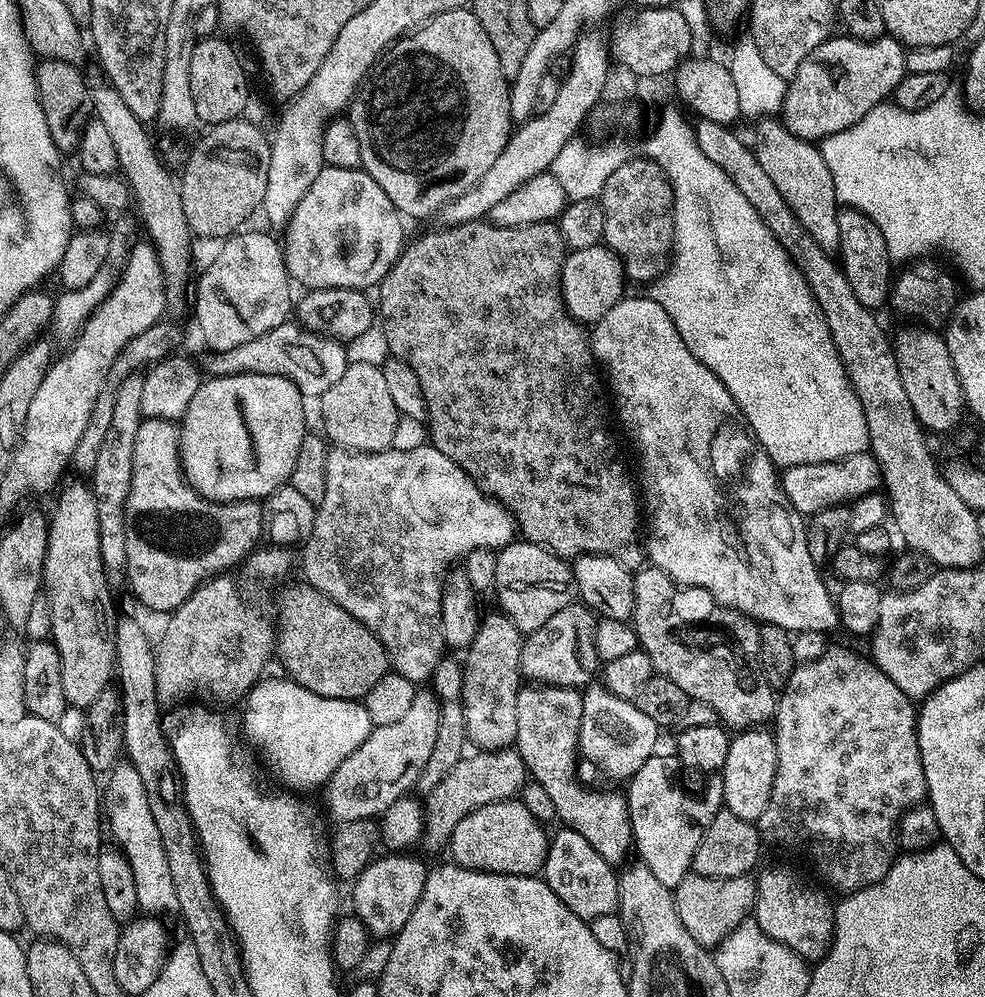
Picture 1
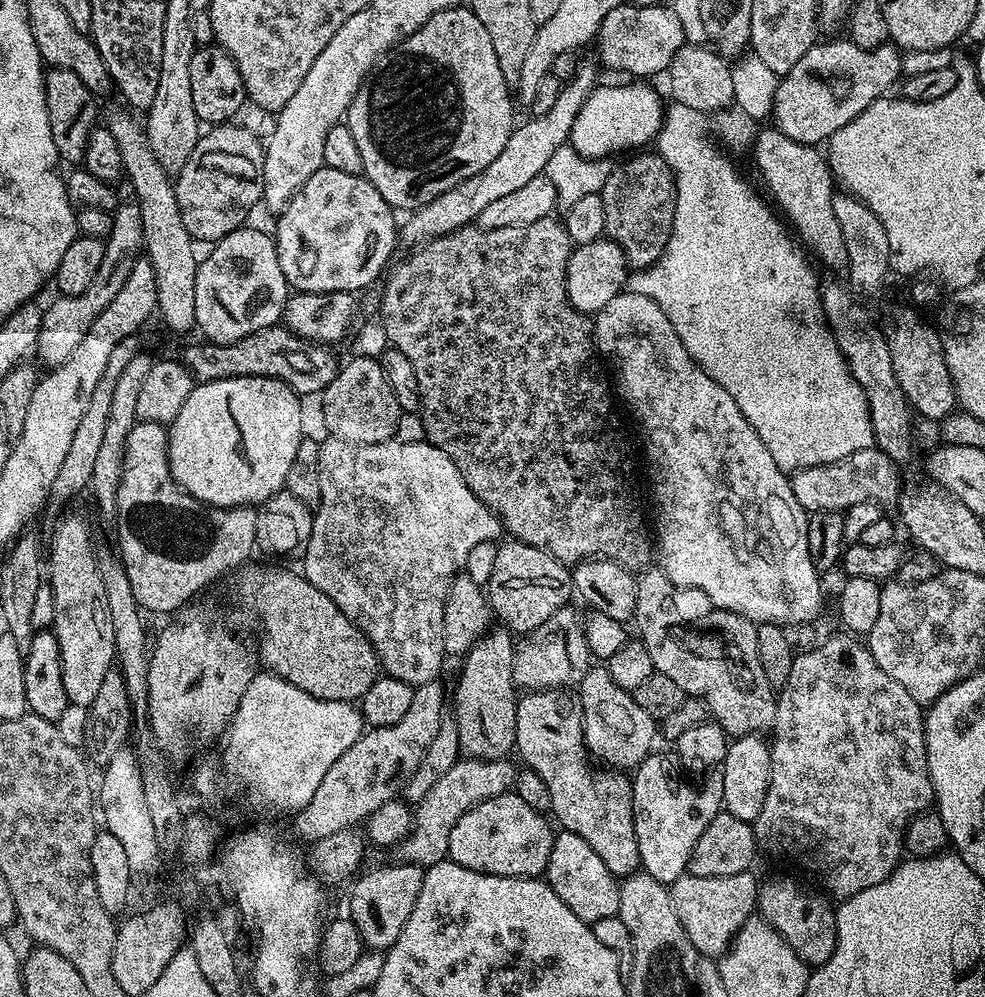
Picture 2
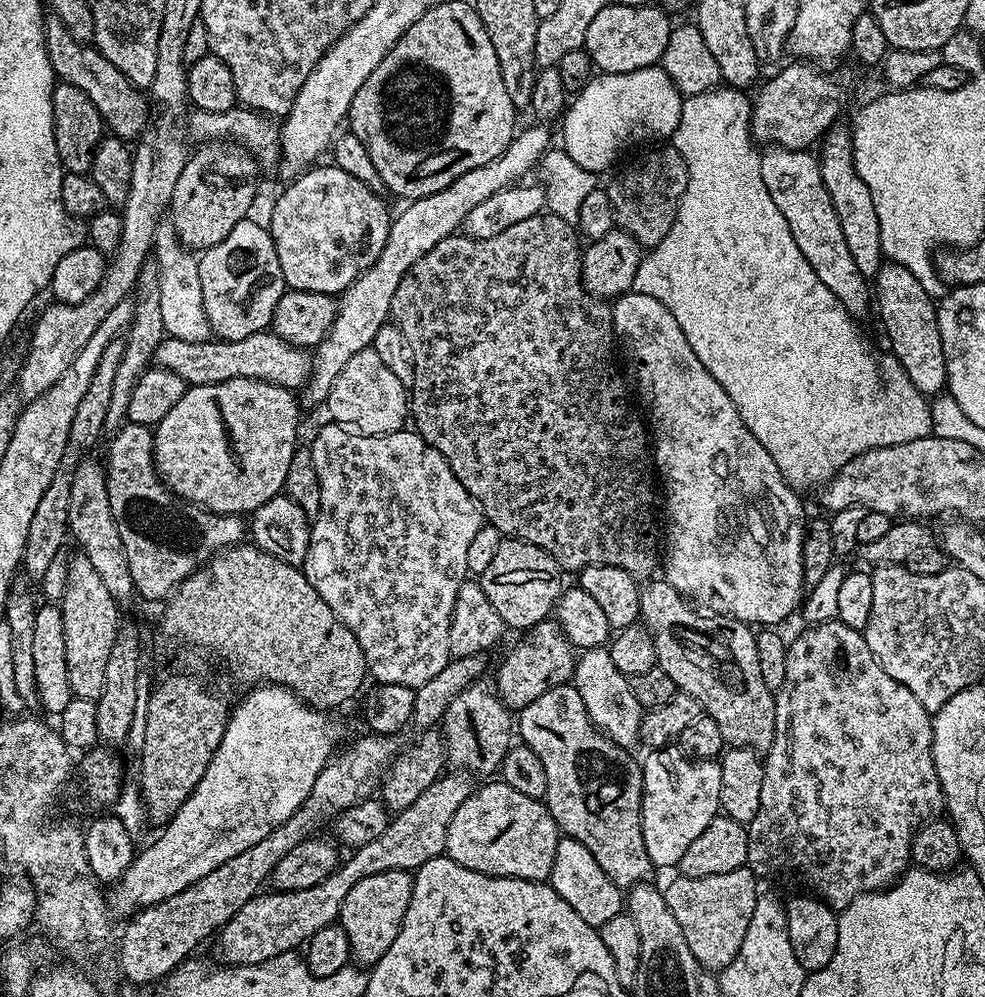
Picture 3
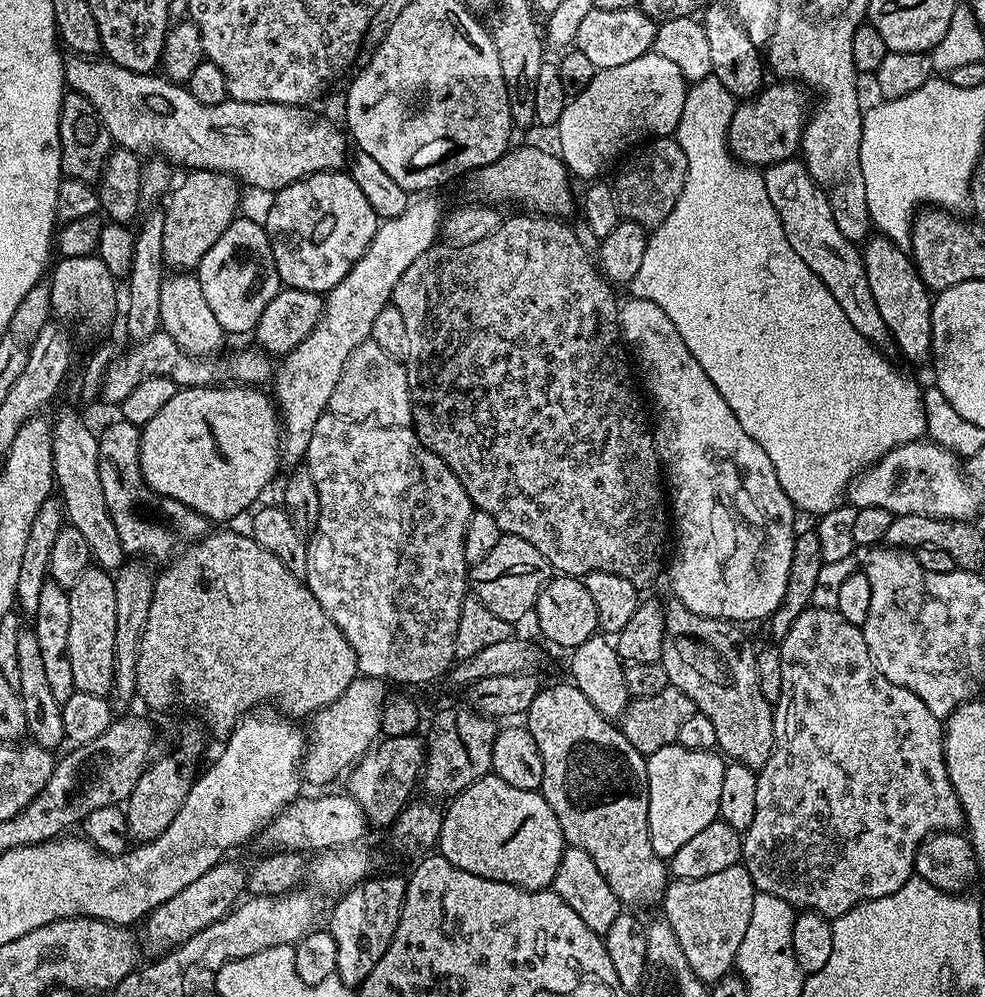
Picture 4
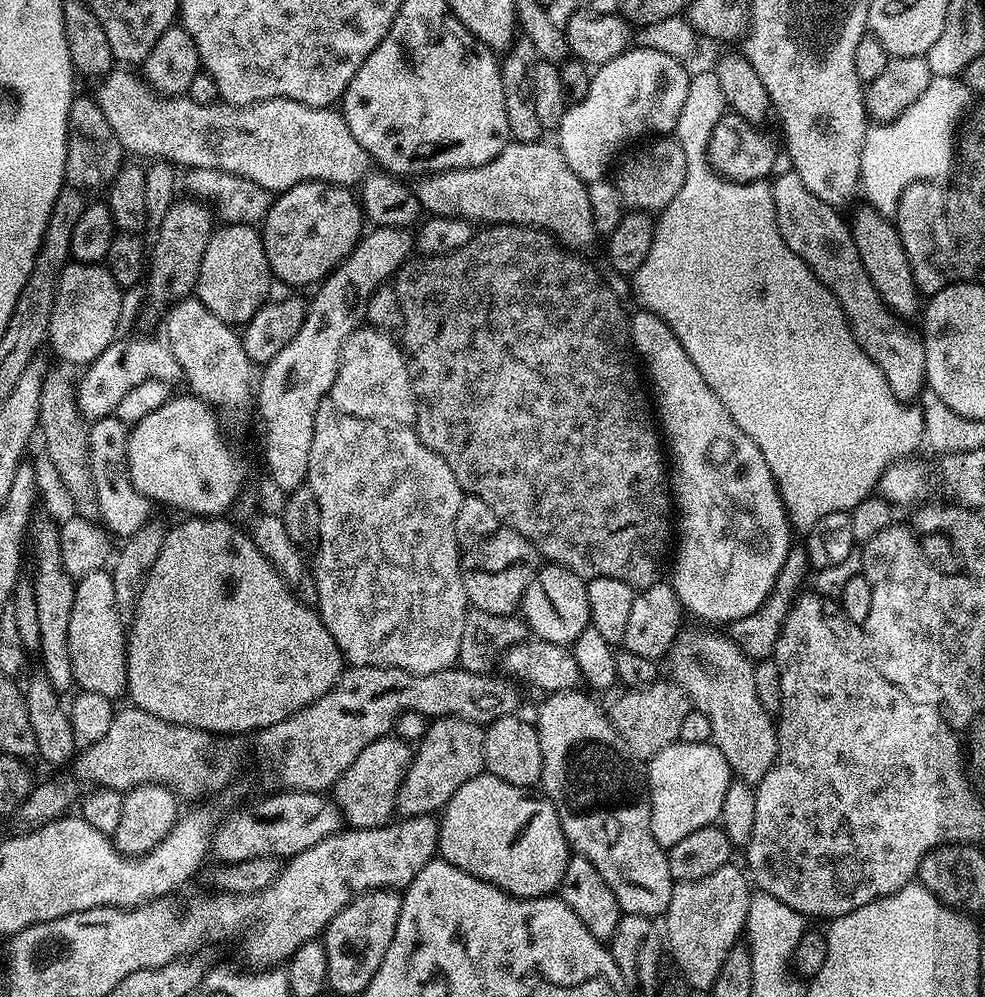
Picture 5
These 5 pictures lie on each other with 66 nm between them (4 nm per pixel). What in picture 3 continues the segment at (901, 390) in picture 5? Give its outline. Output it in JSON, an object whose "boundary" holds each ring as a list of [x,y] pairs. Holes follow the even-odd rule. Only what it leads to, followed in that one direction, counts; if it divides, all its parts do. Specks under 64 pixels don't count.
{"boundary":[[[773,147],[765,152],[768,153],[760,156],[762,182],[766,182],[766,190],[770,190],[774,206],[782,210],[782,218],[786,218],[790,234],[794,234],[794,242],[798,242],[802,258],[810,262],[810,270],[814,270],[814,274],[826,282],[826,290],[830,290],[830,294],[842,302],[842,306],[853,318],[861,318],[868,311],[871,313],[874,308],[874,292],[869,277],[858,270],[858,265],[846,247],[846,238],[842,235],[834,202],[830,202],[830,194],[822,182],[819,159],[803,148],[790,150]]]}

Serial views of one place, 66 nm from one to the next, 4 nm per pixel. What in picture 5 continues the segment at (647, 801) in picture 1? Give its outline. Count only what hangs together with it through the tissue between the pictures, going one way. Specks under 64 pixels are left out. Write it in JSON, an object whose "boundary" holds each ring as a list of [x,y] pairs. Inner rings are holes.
{"boundary":[[[686,742],[671,744],[647,761],[648,793],[652,799],[650,830],[661,848],[673,848],[686,834],[702,830],[702,826],[716,824],[720,819],[722,802],[726,790],[734,782],[734,777],[722,750],[709,742]]]}

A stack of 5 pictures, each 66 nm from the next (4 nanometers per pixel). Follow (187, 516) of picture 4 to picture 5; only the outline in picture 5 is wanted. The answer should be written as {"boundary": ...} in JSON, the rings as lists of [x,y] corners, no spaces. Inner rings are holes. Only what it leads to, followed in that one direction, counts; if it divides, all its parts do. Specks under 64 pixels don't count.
{"boundary":[[[115,414],[103,416],[101,420],[91,421],[88,429],[88,461],[92,467],[92,481],[96,487],[98,516],[103,527],[113,537],[120,536],[119,538],[127,538],[138,530],[142,530],[142,526],[153,519],[152,508],[154,509],[153,501],[148,500],[142,494],[138,494],[138,490],[134,490],[134,486],[130,482],[130,474],[128,473],[129,431],[129,425],[124,424]]]}

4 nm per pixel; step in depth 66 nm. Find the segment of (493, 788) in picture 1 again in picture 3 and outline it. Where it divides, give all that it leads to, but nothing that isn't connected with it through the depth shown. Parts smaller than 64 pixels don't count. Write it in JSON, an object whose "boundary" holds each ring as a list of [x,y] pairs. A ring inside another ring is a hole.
{"boundary":[[[441,775],[439,780],[428,787],[426,794],[421,794],[410,806],[406,806],[406,810],[395,813],[386,830],[374,838],[374,842],[355,849],[349,855],[352,857],[349,860],[347,857],[339,869],[318,882],[318,886],[297,892],[268,890],[253,896],[250,902],[246,902],[246,906],[242,906],[242,910],[238,910],[238,914],[234,914],[234,918],[230,918],[230,922],[226,922],[215,933],[214,941],[224,951],[223,963],[228,966],[265,964],[280,952],[299,949],[307,945],[308,940],[318,934],[318,930],[322,930],[322,926],[339,921],[342,902],[346,902],[350,886],[362,882],[362,878],[370,878],[370,874],[382,874],[386,870],[412,872],[430,862],[430,858],[445,855],[450,818],[454,818],[454,810],[458,810],[458,806],[462,806],[462,802],[466,802],[474,790],[474,784],[467,780],[467,775],[448,775]]]}

